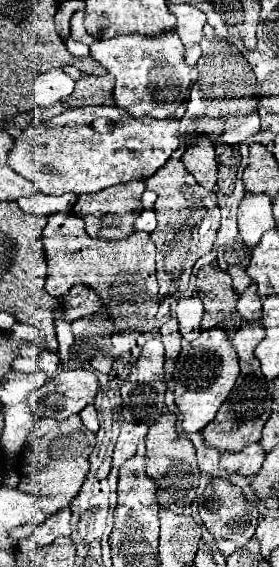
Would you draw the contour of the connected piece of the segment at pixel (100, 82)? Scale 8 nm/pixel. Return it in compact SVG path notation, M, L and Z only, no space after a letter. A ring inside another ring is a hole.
M82 74L80 80L76 80L74 94L90 94L90 96L86 96L88 100L84 100L84 96L82 96L80 102L109 106L115 105L112 90L114 90L114 78L110 74L104 74L104 76ZM104 94L108 94L108 97L104 97Z

